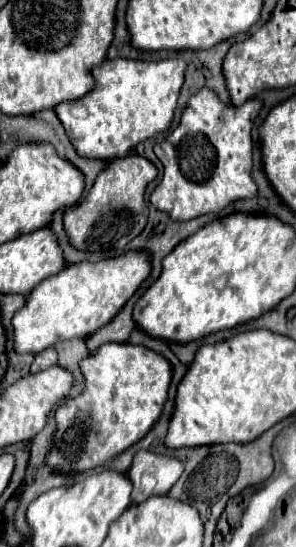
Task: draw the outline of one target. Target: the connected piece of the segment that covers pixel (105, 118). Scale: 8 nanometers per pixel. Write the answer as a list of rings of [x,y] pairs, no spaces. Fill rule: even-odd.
[[[105,59],[99,67],[99,79],[97,79],[97,67],[93,69],[93,79],[95,79],[95,87],[89,91],[89,95],[83,95],[77,101],[73,99],[73,101],[59,103],[55,107],[55,113],[79,157],[107,161],[115,157],[125,157],[135,149],[137,143],[165,131],[171,125],[177,107],[177,97],[185,81],[185,61],[183,59],[163,59],[163,61]]]

